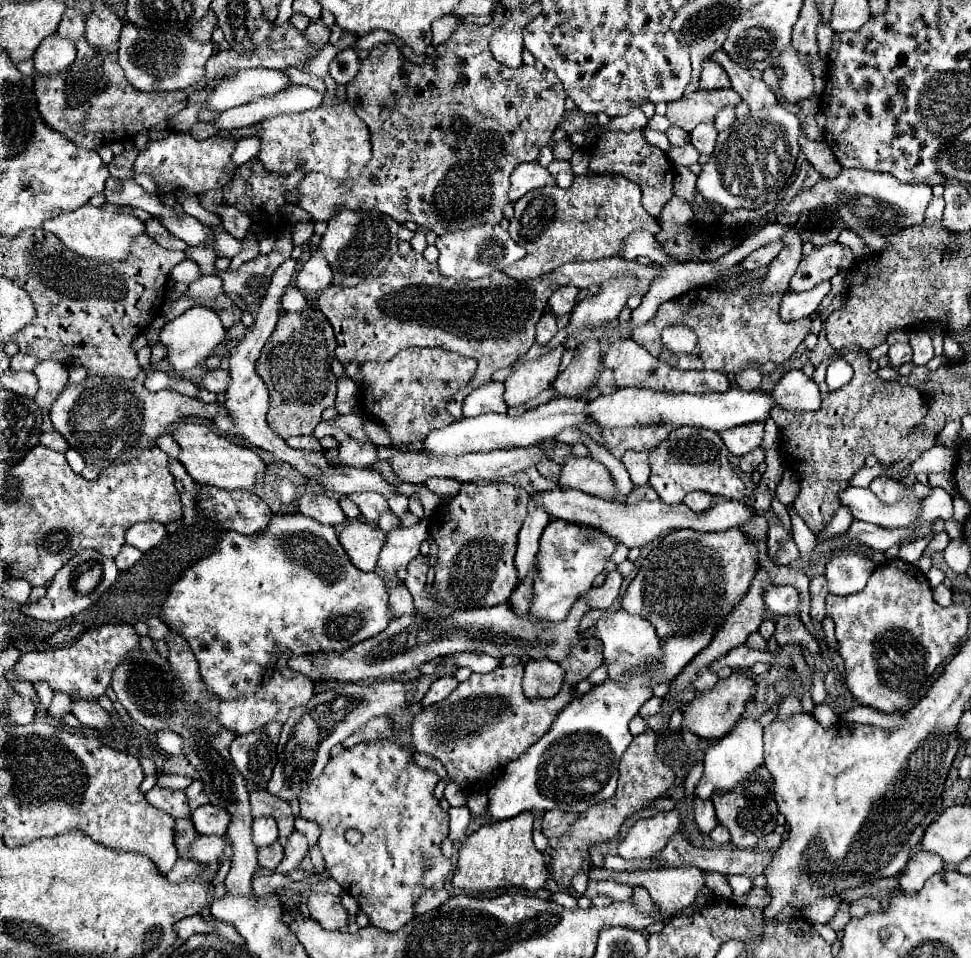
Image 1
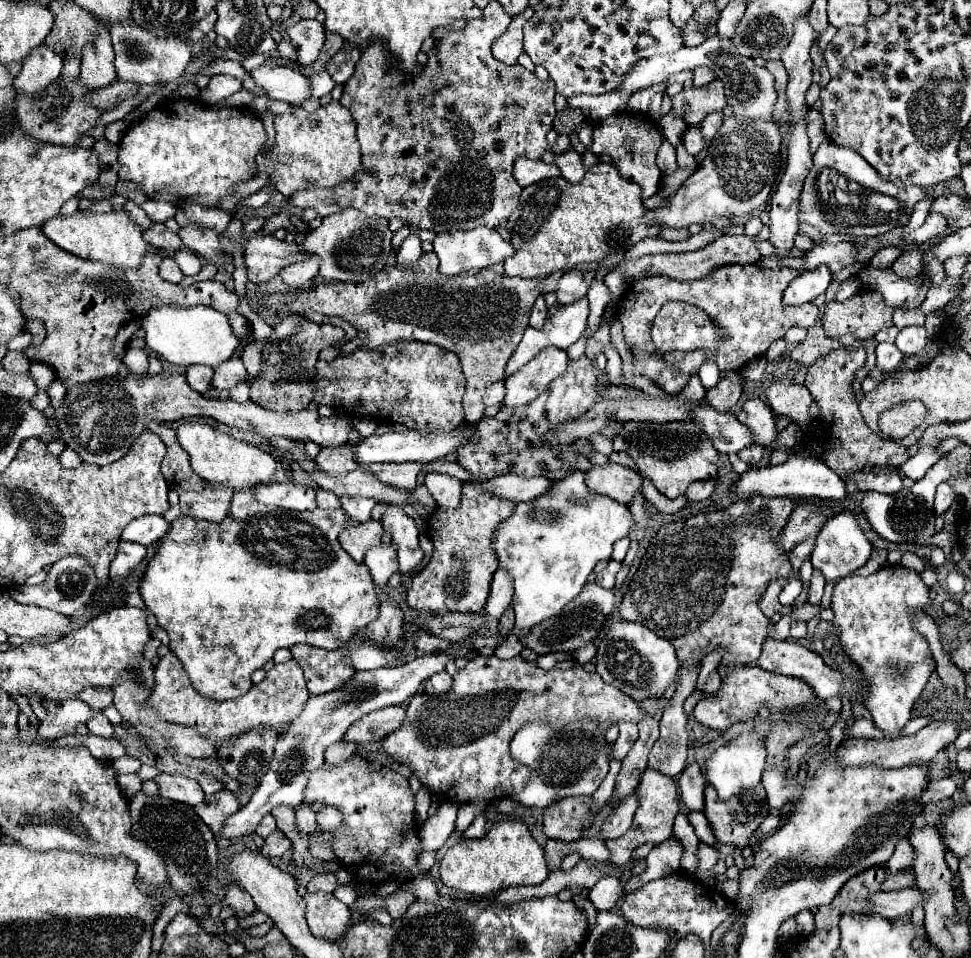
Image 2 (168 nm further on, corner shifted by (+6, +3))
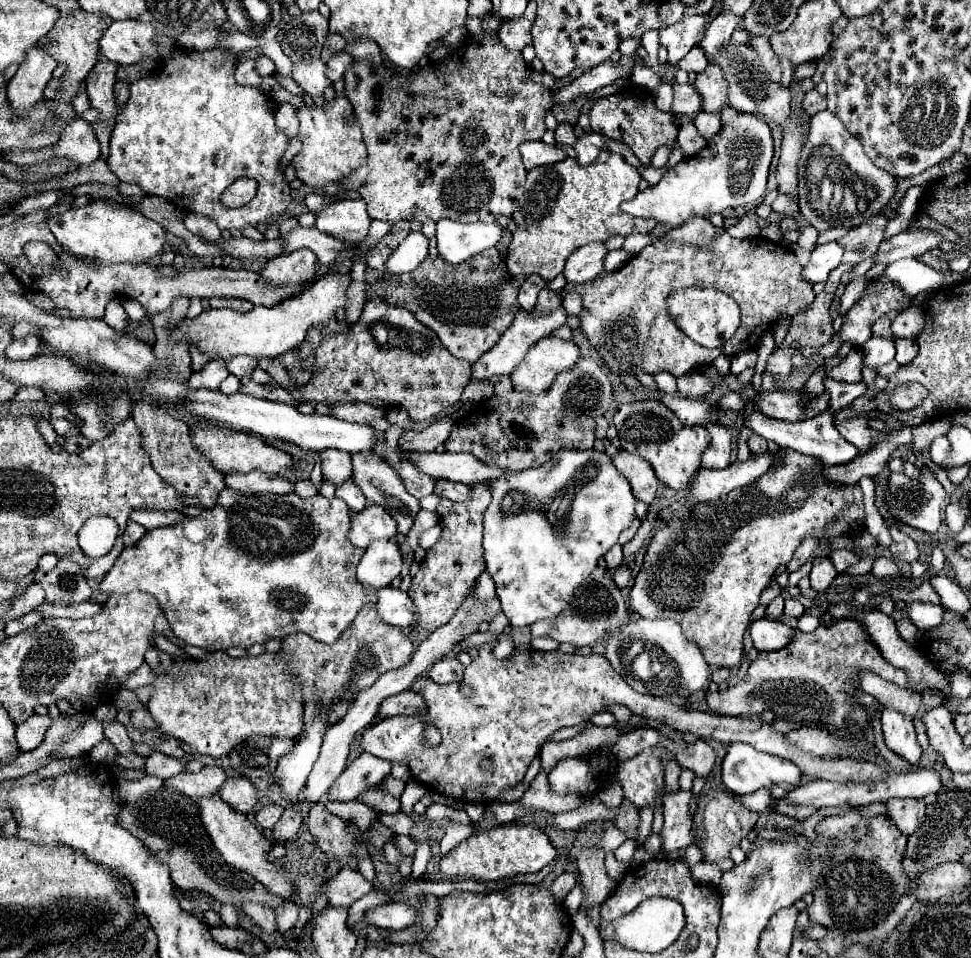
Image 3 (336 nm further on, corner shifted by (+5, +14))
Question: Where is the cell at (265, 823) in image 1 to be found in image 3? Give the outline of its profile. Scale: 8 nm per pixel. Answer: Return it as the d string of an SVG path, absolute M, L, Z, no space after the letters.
M265 805L255 813L255 819L263 829L271 829L279 821L281 813L283 813L281 805Z

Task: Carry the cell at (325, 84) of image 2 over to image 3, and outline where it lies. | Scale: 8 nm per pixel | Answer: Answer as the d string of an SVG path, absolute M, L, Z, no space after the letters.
M347 51L333 55L333 57L327 61L327 77L329 77L331 81L341 79L343 73L351 67L351 63L353 63L353 57L351 57Z

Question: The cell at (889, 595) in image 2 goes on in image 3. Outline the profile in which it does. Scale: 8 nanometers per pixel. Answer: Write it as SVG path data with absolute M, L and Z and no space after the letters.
M883 709L883 713L881 713L881 731L883 731L885 745L893 753L907 759L911 765L919 763L921 745L917 743L915 727L913 727L911 719L903 717L895 709Z

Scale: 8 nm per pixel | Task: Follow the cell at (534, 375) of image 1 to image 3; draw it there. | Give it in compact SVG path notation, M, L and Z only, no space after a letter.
M551 335L539 339L511 373L513 389L531 393L547 391L561 371L569 371L577 363L579 355L581 351L573 341Z

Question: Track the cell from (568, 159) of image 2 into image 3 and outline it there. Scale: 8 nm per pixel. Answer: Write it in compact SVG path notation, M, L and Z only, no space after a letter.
M589 133L581 139L577 139L577 143L573 145L573 149L577 151L577 161L579 165L591 165L597 161L601 149L607 145L607 137L601 133Z

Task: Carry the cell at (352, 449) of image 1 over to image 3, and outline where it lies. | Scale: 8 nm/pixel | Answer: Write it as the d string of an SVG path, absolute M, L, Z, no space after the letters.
M325 449L319 453L321 457L321 471L323 471L323 479L333 483L333 485L341 485L351 477L351 455L343 453L339 449Z

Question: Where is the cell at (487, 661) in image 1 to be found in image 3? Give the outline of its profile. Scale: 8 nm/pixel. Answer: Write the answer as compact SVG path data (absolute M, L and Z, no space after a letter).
M385 587L377 591L377 613L385 623L397 625L397 627L409 627L415 621L413 601L409 595L401 589Z

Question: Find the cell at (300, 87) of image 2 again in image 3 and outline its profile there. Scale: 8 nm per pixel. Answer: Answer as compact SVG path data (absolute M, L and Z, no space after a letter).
M321 59L297 61L293 65L293 79L305 89L305 93L309 93L311 97L317 97L317 95L323 95L327 85L331 85L325 71L327 71L327 65Z

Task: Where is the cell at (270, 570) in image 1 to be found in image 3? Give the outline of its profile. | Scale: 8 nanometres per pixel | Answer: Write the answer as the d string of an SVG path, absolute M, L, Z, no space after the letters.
M223 489L217 497L215 507L205 509L199 517L185 517L183 521L179 521L177 525L169 525L169 527L157 527L145 533L145 537L141 537L141 541L137 541L131 547L125 547L119 555L119 559L115 559L115 565L111 567L111 571L103 577L103 581L99 583L99 589L107 595L123 595L123 593L131 593L133 589L137 591L145 591L151 593L153 597L157 597L157 601L161 603L167 621L173 629L173 633L183 639L187 645L197 645L197 647L205 647L209 651L221 651L227 647L251 647L255 643L265 643L271 637L279 637L283 639L289 633L297 633L303 631L309 637L313 637L315 641L321 643L335 643L337 637L349 627L349 623L355 619L355 615L369 603L375 603L375 589L367 589L363 585L359 585L355 581L355 567L359 565L365 549L359 549L355 545L351 545L351 541L347 539L347 533L351 529L351 515L347 505L333 497L333 499L325 499L321 495L315 495L311 499L299 499L295 493L287 493L287 495L275 495L275 493L259 493L259 495L251 495L251 493L239 493L235 489Z

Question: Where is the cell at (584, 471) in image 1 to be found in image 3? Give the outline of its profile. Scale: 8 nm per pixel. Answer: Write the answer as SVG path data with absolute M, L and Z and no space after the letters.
M621 451L619 455L613 457L613 465L619 469L619 473L623 473L629 479L629 483L635 491L635 497L639 501L651 503L655 499L659 479L657 479L657 475L653 475L653 467L649 465L649 461L645 461L639 455Z

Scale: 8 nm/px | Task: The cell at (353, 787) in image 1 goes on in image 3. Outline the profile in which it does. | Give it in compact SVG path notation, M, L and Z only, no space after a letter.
M379 785L365 789L363 801L365 801L369 807L373 807L375 811L381 811L381 813L397 813L399 807L401 807L401 805L399 805L399 799L391 797L389 793L383 793Z

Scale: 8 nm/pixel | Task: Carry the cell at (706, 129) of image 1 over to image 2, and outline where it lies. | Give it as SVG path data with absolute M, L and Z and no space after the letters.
M690 126L690 128L686 130L686 134L684 134L682 142L684 142L686 150L688 150L692 156L696 156L696 154L698 154L698 152L704 148L702 132L700 132L700 128L698 128L698 126Z

